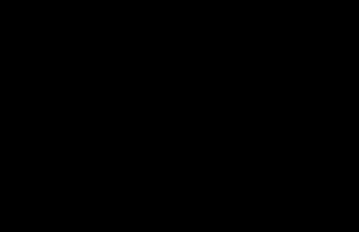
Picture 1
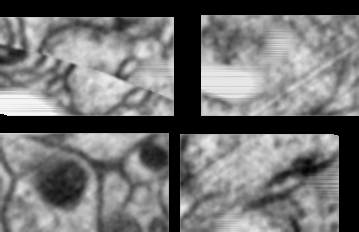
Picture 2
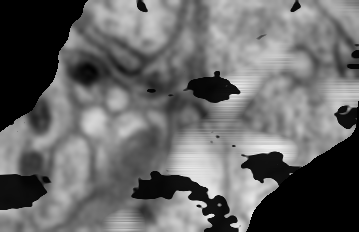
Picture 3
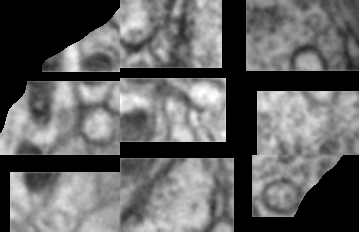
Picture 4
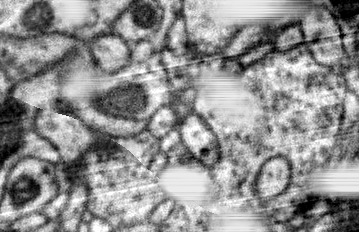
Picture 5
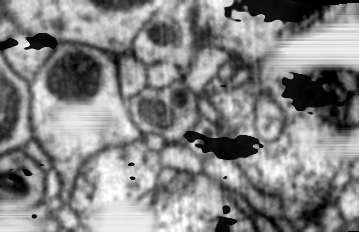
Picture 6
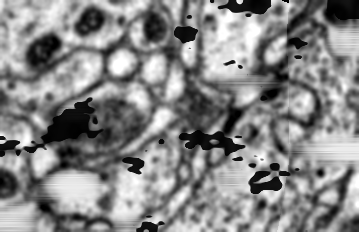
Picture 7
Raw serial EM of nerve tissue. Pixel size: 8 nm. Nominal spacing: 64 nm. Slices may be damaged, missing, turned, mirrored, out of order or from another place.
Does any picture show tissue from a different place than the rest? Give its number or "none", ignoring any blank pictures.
none

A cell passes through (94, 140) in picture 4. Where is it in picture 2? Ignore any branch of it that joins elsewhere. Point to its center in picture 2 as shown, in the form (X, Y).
(114, 190)

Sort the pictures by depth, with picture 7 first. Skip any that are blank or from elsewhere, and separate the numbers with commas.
7, 3, 4, 5, 2, 6

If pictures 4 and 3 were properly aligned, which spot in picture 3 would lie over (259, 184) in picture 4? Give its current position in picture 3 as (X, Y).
(251, 195)

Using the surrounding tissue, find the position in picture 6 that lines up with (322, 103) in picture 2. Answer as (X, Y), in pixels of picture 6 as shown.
(337, 173)

